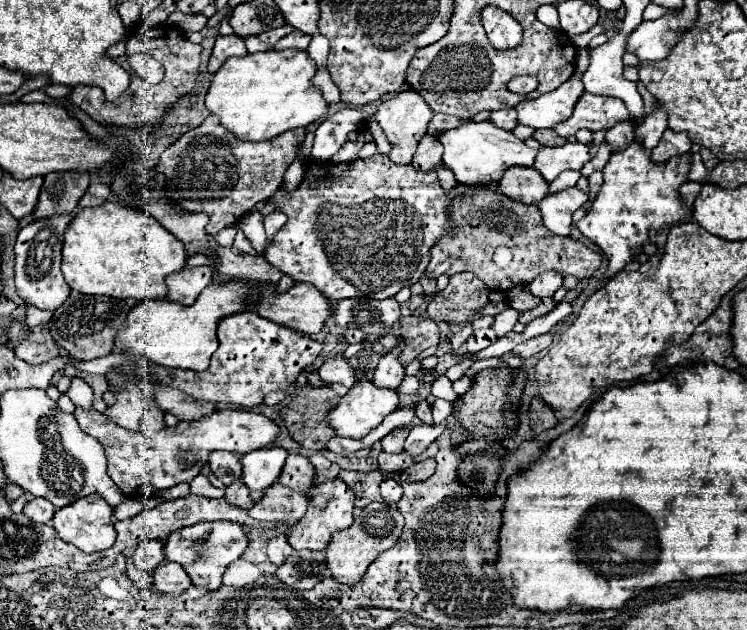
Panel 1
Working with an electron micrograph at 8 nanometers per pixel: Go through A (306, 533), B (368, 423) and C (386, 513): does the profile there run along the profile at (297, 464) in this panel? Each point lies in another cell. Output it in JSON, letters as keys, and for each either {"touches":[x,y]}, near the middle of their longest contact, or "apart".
{"A":{"touches":[312,485]},"B":"apart","C":"apart"}

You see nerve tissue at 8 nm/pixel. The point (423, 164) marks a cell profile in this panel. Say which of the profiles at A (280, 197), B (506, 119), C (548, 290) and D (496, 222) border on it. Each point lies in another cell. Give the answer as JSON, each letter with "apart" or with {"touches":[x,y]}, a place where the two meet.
{"A":{"touches":[422,170]},"B":"apart","C":"apart","D":"apart"}

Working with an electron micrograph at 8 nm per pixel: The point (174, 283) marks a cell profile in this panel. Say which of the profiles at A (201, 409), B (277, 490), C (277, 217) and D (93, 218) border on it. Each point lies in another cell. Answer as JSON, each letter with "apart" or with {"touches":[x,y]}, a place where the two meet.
{"A":"apart","B":"apart","C":"apart","D":{"touches":[166,281]}}

